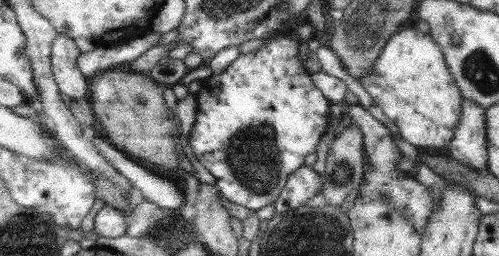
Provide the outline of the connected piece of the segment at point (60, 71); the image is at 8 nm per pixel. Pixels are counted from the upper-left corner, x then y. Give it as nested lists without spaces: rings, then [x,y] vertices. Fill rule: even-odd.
[[[60,35],[53,44],[52,68],[61,92],[72,98],[91,98],[90,80],[78,68],[81,53],[75,39]]]

